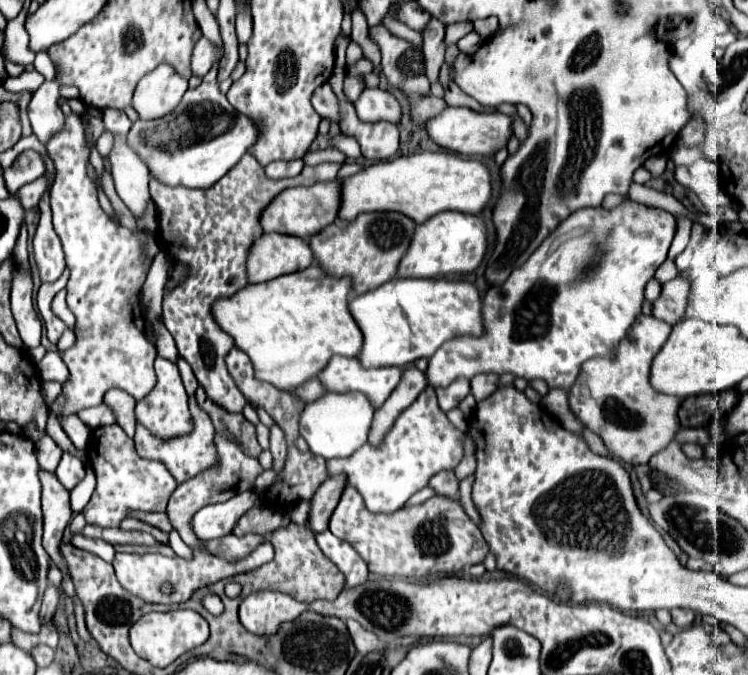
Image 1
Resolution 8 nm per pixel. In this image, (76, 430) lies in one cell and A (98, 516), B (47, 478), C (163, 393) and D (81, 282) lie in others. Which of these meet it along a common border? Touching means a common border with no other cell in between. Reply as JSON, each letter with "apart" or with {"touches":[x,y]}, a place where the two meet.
{"A":{"touches":[88,440]},"B":"apart","C":"apart","D":{"touches":[68,414]}}

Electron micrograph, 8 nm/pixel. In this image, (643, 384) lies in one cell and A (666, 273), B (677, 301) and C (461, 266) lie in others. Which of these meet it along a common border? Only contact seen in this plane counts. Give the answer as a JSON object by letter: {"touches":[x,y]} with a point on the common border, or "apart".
{"A":"apart","B":{"touches":[662,319]},"C":"apart"}

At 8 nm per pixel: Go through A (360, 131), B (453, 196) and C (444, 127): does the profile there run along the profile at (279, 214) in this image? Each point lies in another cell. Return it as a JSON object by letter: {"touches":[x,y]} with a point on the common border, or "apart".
{"A":"apart","B":{"touches":[339,198]},"C":"apart"}

